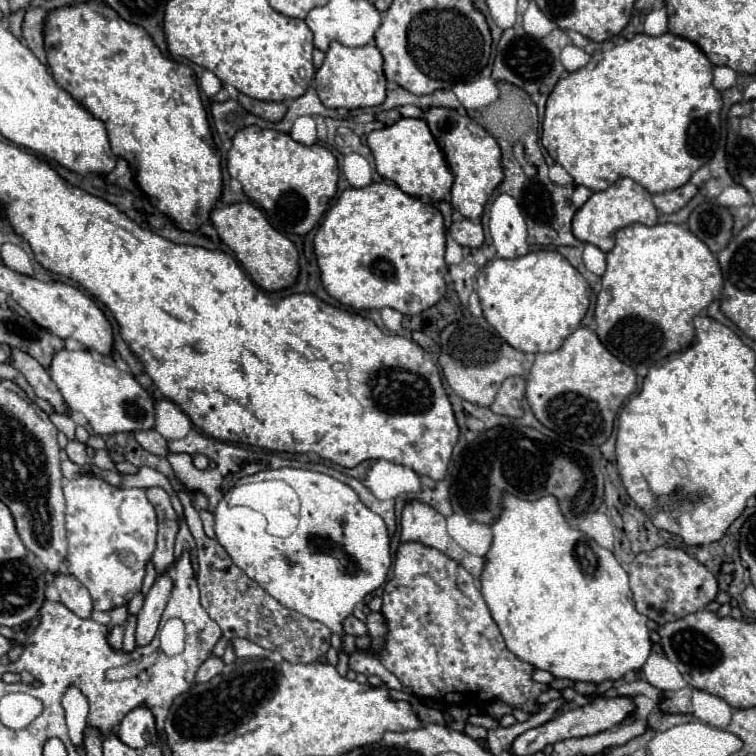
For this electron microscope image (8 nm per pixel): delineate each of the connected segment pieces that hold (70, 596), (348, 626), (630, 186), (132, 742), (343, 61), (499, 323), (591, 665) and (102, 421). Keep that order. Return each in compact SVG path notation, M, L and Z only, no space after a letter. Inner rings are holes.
M55 575L55 585L61 593L61 603L71 609L75 615L89 619L91 611L93 611L93 601L91 595L87 591L87 587L83 587L75 577L71 575Z
M349 615L345 621L343 621L343 631L349 633L349 635L365 635L367 633L367 625L363 621L359 621L355 615Z
M619 179L609 189L593 193L587 203L577 209L573 217L573 235L583 243L597 245L601 251L611 251L611 247L615 245L615 233L631 223L655 225L657 209L651 201L651 193L645 191L639 183L635 183L633 179Z
M141 705L129 711L123 717L117 735L123 739L123 743L127 743L133 749L145 749L145 745L157 743L159 735L155 729L155 717L151 709Z
M331 43L325 53L321 69L315 73L315 89L325 107L331 109L363 109L375 107L385 101L385 75L383 75L383 55L375 45L345 47L341 43Z
M531 251L517 259L493 259L479 273L479 301L483 317L497 329L497 333L515 349L523 353L545 353L561 347L563 339L571 335L581 323L589 307L587 281L583 275L557 251Z
M503 493L501 513L491 523L491 531L493 541L481 573L481 593L509 651L537 669L571 681L615 681L645 665L651 653L647 617L635 609L625 569L609 549L567 523L553 495L525 501Z
M57 351L49 375L59 387L69 409L83 413L97 435L135 433L155 427L153 395L133 375L117 369L115 365L93 361L89 351Z

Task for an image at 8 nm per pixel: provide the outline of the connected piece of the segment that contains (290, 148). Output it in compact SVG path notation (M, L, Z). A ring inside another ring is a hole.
M257 125L243 127L233 137L233 147L227 157L227 169L233 179L239 179L243 185L243 193L255 201L263 211L269 223L281 231L281 233L295 233L295 235L307 235L323 217L323 213L329 207L329 201L335 197L337 191L337 159L325 145L301 145L293 141L287 133L273 131L273 129L261 129Z

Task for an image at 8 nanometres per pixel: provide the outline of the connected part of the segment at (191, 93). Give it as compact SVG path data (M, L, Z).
M95 1L49 11L43 19L43 39L53 79L97 119L105 121L111 149L117 157L131 163L137 183L153 199L151 203L161 213L169 215L177 227L185 231L199 231L199 227L209 221L213 207L221 199L223 181L219 151L213 143L193 69L185 63L177 63L175 71L175 61L161 55L143 27L125 21L111 7Z

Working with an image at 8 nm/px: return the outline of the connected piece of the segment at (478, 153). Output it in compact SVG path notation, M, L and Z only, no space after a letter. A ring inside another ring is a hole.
M431 107L427 109L427 123L437 143L445 151L447 165L455 177L451 187L451 205L467 219L479 219L483 215L485 203L495 191L495 187L503 181L501 167L501 151L497 141L473 119L459 115L455 109Z

